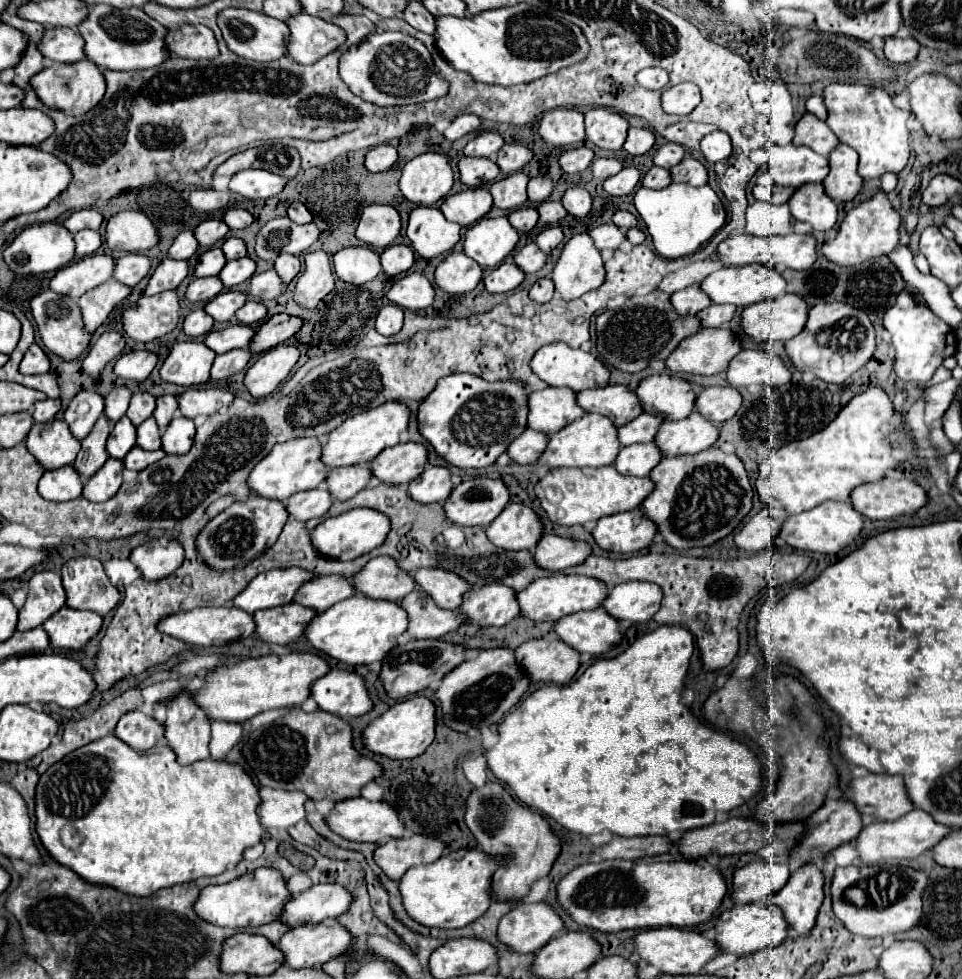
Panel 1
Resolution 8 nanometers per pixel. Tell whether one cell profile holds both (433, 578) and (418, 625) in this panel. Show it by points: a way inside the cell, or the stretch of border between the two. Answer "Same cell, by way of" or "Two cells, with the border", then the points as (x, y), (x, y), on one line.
Two cells, with the border (418, 588), (421, 591), (427, 593), (427, 595), (430, 595), (433, 598), (433, 601), (441, 609), (451, 611), (457, 610)

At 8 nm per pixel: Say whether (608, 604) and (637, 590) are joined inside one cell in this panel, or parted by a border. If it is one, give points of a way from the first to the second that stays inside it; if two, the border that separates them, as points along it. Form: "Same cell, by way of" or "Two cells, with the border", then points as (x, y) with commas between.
Same cell, by way of (623, 600)

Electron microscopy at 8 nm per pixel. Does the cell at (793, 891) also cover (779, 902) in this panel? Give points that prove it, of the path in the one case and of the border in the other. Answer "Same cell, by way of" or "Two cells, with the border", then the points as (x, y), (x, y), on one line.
Same cell, by way of (786, 896)

